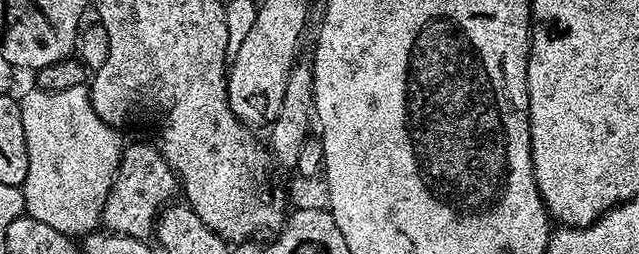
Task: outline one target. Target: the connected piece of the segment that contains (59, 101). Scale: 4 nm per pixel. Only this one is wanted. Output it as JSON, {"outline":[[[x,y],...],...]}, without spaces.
{"outline":[[[84,86],[65,90],[37,88],[30,91],[25,98],[21,97],[19,103],[22,112],[22,132],[28,153],[26,180],[22,187],[27,217],[42,220],[42,224],[50,224],[54,232],[62,232],[69,236],[87,236],[93,233],[101,225],[102,208],[116,178],[116,169],[120,167],[121,131],[103,122],[98,112],[94,112],[88,90]]]}

